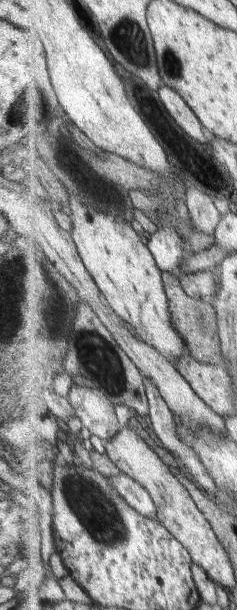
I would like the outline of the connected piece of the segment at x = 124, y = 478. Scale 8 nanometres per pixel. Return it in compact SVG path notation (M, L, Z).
M123 473L109 479L122 497L131 504L131 507L134 507L141 515L156 519L157 504L147 488Z

